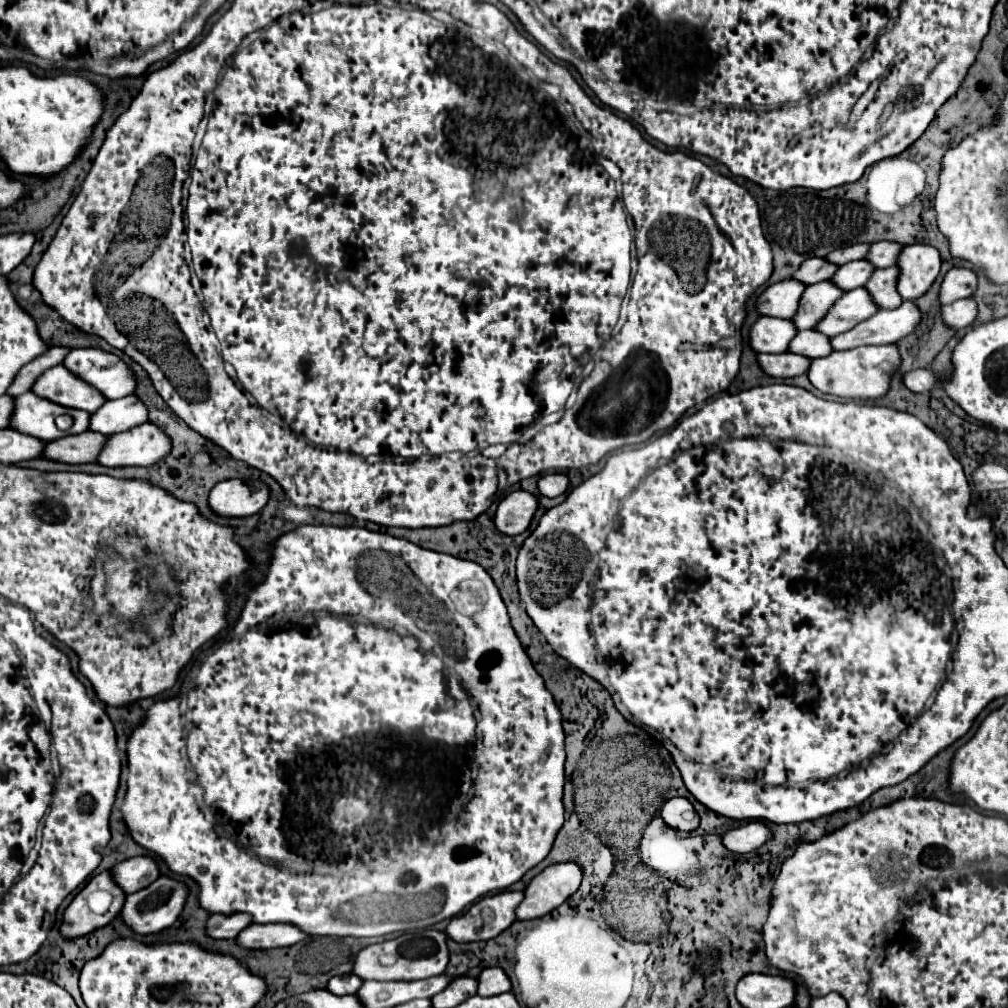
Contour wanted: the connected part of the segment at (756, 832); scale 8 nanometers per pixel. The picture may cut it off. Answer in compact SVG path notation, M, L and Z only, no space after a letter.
M753 820L753 822L747 822L735 830L729 830L727 834L723 834L723 844L735 854L747 854L751 850L761 848L773 836L775 836L773 830L765 822Z

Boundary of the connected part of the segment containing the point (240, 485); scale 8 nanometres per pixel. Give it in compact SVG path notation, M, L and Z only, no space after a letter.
M225 480L211 490L209 506L219 516L251 516L263 510L269 494L269 486L261 482L245 484L243 480Z

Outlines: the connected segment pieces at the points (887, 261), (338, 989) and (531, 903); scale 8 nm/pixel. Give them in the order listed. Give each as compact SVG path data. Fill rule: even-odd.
M877 242L877 244L871 244L867 260L871 260L875 264L875 268L893 266L893 264L897 264L899 250L903 250L903 244L897 244L897 242Z
M343 974L343 976L331 978L327 984L327 990L341 996L341 994L355 994L359 986L363 986L363 980L357 978L357 974Z
M559 862L535 876L527 888L525 898L517 906L517 920L533 920L549 914L577 892L583 880L583 868L577 862Z

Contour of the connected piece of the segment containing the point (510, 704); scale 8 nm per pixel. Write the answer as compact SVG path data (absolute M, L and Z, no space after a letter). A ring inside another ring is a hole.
M301 526L301 528L297 528L297 530L293 530L293 532L289 532L289 534L283 534L283 536L281 536L281 538L279 538L279 540L277 540L277 542L275 542L275 546L273 546L273 552L271 552L271 556L273 556L273 560L271 560L271 568L269 568L269 572L267 572L267 578L265 578L265 582L263 582L263 584L259 584L259 586L257 586L257 588L255 588L255 590L253 590L253 594L251 594L251 596L249 596L249 600L247 600L247 604L245 604L245 608L243 608L243 614L241 614L241 618L239 618L239 622L237 622L237 624L235 624L235 625L234 625L234 627L233 627L233 634L231 634L231 636L233 636L233 638L230 638L230 639L227 639L227 640L225 640L225 641L223 641L223 642L222 642L222 646L221 646L221 648L217 648L217 650L215 650L215 652L213 652L213 654L211 654L211 656L209 656L209 658L207 658L207 660L205 660L205 662L203 662L203 666L201 666L201 670L198 670L198 669L192 669L192 670L190 670L190 671L192 671L192 674L194 674L194 675L197 675L197 678L195 678L195 682L193 682L193 686L191 686L191 690L189 690L189 707L188 707L188 705L187 705L187 699L188 699L188 697L187 697L187 689L186 689L186 688L185 688L185 687L188 687L188 683L185 683L185 682L184 682L184 684L183 684L183 686L182 686L182 691L181 691L181 693L180 693L180 695L183 695L183 696L179 696L179 695L178 695L178 696L176 696L176 697L173 697L173 698L170 698L170 699L168 699L168 700L159 700L159 701L157 701L157 704L153 704L153 706L151 706L151 708L149 708L149 712L147 712L147 718L145 718L145 722L143 722L143 724L141 724L141 726L139 726L139 728L137 728L137 730L135 730L135 732L133 732L133 734L131 734L131 738L129 738L129 744L127 744L127 754L129 754L129 780L127 780L127 786L129 786L129 790L127 790L127 798L125 798L125 802L123 802L123 806L121 806L121 812L123 812L123 820L125 820L125 824L127 824L127 826L129 826L129 832L131 832L131 836L133 836L133 840L135 840L135 842L137 842L137 844L141 844L141 846L145 846L145 848L147 848L147 850L151 850L151 852L155 852L155 854L159 854L159 856L161 856L161 858L163 858L163 860L165 860L165 862L167 862L167 866L169 866L169 868L171 868L171 870L173 870L173 872L177 872L177 874L187 874L187 876L191 876L191 878L195 878L195 880L197 880L197 882L199 882L199 884L201 884L201 886L199 886L199 888L201 888L201 894L199 894L199 904L201 904L201 906L203 906L203 908L205 908L205 910L207 910L207 912L211 912L211 914L215 914L215 912L221 912L221 914L233 914L233 912L247 912L247 914L251 914L251 916L253 916L253 922L263 922L263 924L265 924L265 922L291 922L291 924L295 924L295 926L299 926L299 928L301 928L301 930L305 930L305 932L307 932L307 934L313 934L313 936L315 936L315 934L319 934L319 936L339 936L339 938L343 938L343 936L357 936L357 938L363 938L363 936L383 936L383 934L391 934L391 932L397 932L397 930L409 930L409 928L427 928L427 926L431 926L431 924L435 924L435 922L441 922L441 920L445 920L445 918L453 918L453 916L457 916L457 914L459 914L459 912L461 912L461 910L463 910L463 908L465 908L465 906L469 906L469 904L471 904L471 902L475 902L475 900L479 900L479 898L481 898L481 896L485 896L485 894L489 894L489 892L495 892L495 890L505 890L505 888L509 888L509 886L511 886L511 884L513 884L513 882L517 882L517 880L519 880L519 878L521 878L521 876L523 876L523 874L525 874L525 872L527 872L527 870L531 870L531 868L533 868L533 866L537 866L537 864L539 864L539 862L541 862L541 860L543 860L543 858L545 858L545 856L547 856L547 854L549 854L549 850L551 850L551 846L553 846L553 840L555 840L555 836L557 836L557 832L559 832L559 828L561 828L561 826L563 826L563 802L561 802L561 798L563 798L563 782L565 782L565 772L563 772L563 764L565 764L565 746L563 746L563 740L565 740L565 734L563 734L563 728L561 728L561 712L559 712L559 708L557 708L557 706L555 706L555 700L553 700L553 696L551 696L551 694L549 694L549 692L547 692L547 688L545 688L545 684L543 684L543 678L541 678L541 676L539 676L539 674L537 674L537 672L535 672L535 668L533 668L533 664L531 664L531 660L529 660L529 656L527 656L527 654L525 654L525 650L523 650L523 648L521 648L521 642L519 642L519 638L517 638L517 636L515 636L515 632L513 632L513 628L511 628L511 624L509 624L509 616L507 616L507 608L505 608L505 604L503 604L503 600L501 600L501 596L499 596L499 590L497 590L497 586L495 586L495 584L493 584L493 580L491 580L491 576L489 576L489 574L487 574L487 572L485 572L485 568L481 568L481 566L479 566L479 564L477 564L477 562L471 562L471 560L461 560L461 558L455 558L455 556L451 556L451 554L441 554L441 552L433 552L433 550L425 550L425 548L421 548L421 546L417 546L417 544L413 544L413 542L409 542L409 540L403 540L403 538L393 538L393 536L389 536L389 534L383 534L383 532L371 532L371 530L365 530L365 528L357 528L357 526L351 526L351 528L339 528L339 526ZM385 566L397 566L397 568L395 568L395 570L397 570L397 572L395 572L395 574L393 574L393 572L387 572L387 568L385 568ZM367 568L383 568L383 576L381 576L381 582L379 582L379 586L377 586L377 592L373 592L373 594L371 594L371 592L369 592L369 590L371 590L371 582L369 582L369 586L367 586ZM469 578L475 578L475 580L481 580L481 582L483 582L483 584L485 584L485 590L487 590L487 596L489 596L489 600L487 600L487 602L485 602L485 604L483 604L483 608L481 608L481 610L479 610L479 612L475 612L475 614L471 614L471 616L463 616L463 614L459 614L459 612L457 612L457 610L455 610L455 604L453 604L453 602L451 602L451 592L453 592L453 590L455 590L455 588L457 588L457 586L459 586L459 582L463 582L463 580L469 580ZM403 608L417 608L417 622L415 622L415 620L413 620L413 618L411 618L411 616L409 616L409 614L407 614L407 612L405 612L405 610L403 610ZM245 666L261 666L261 672L245 672ZM445 666L453 666L453 668L455 668L455 672L457 672L457 674L461 674L461 678L463 678L463 684L467 684L467 688L469 688L469 694L471 694L471 696L473 696L473 700L479 700L479 702L477 702L477 706L479 706L479 710L481 710L481 716L489 716L489 724L495 724L495 726L489 726L489 736L485 736L485 738L483 738L483 740L481 740L481 742L479 742L479 754L481 754L481 756L483 756L483 758L485 758L485 760L483 760L483 762L481 762L481 768L479 768L479 774L477 774L477 778L475 778L475 794L473 794L473 798L471 798L471 800L469 800L469 796L467 796L467 792L469 792L469 788L471 788L471 758L473 758L473 748L475 748L475 726L477 726L477 720L475 720L475 714L473 714L473 706L471 706L471 700L469 700L469 696L467 696L467 694L465 694L465 692L463 692L463 688L461 688L461 684L459 684L459 682L457 682L457 680L455 680L455 678L449 678L449 676L447 676L447 670L445 670ZM189 760L191 760L191 762L193 762L193 764L195 764L195 772L197 772L197 776L199 776L199 784L201 784L201 786L203 786L203 788L205 788L205 800L207 800L207 804L213 804L213 806L215 806L215 808L217 808L217 810L219 810L219 812L221 812L221 814L225 814L225 816L227 816L227 818L229 818L229 820L231 820L231 822L237 822L237 824L239 824L239 826L241 826L241 828L245 828L245 834L247 834L247 838L249 838L249 844L253 844L253 848L251 848L251 852L255 852L255 854L259 854L259 856L263 856L263 858L269 858L269 860L273 860L273 862L277 862L277 864L281 864L281 862L285 862L285 860L291 860L291 862L301 862L301 864L303 864L303 862L307 862L307 872L306 872L306 873L301 873L301 872L295 872L295 870L291 870L291 868L283 868L283 866L277 866L277 864L263 864L263 862L261 862L261 860L259 860L259 858L255 858L255 854L251 854L251 852L247 852L247 848L245 848L245 846L243 846L243 844L235 844L235 842L233 842L233 840L229 840L229 838L223 838L223 836L219 836L219 834L217 834L217 830L215 830L215 824L213 824L213 822L207 822L207 820L205 820L205 818L209 818L209 817L211 817L211 815L213 815L213 814L219 814L219 813L218 813L218 812L217 812L217 811L216 811L216 809L214 809L214 808L213 808L213 807L212 807L212 806L206 806L206 805L205 805L205 802L204 802L204 792L203 792L203 789L202 789L202 788L201 788L201 787L200 787L200 786L199 786L199 784L198 784L198 783L197 783L197 780L196 780L196 783L194 783L194 782L190 782L190 781L189 781L189 780L188 780L188 779L187 779L187 775L186 775L186 772L190 772L190 771L189 771L189 770L188 770L188 769L187 769L187 763L188 763L188 762L189 762L189 763L190 763L190 761L189 761ZM379 810L381 810L381 812L383 812L383 816L377 816L377 814L375 814L375 812L379 812ZM437 824L440 824L440 837L439 837L439 840L438 840L438 842L437 842L437 843L436 843L436 844L435 844L435 846L431 846L431 845L429 845L429 843L428 843L428 841L427 841L427 832L429 832L429 828L431 828L431 830L433 830L433 828L435 828L435 826L437 826Z

